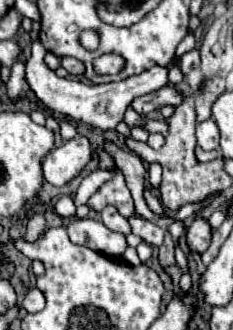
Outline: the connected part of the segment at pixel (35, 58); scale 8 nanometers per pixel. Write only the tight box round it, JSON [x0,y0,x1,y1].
[26,41,168,129]

